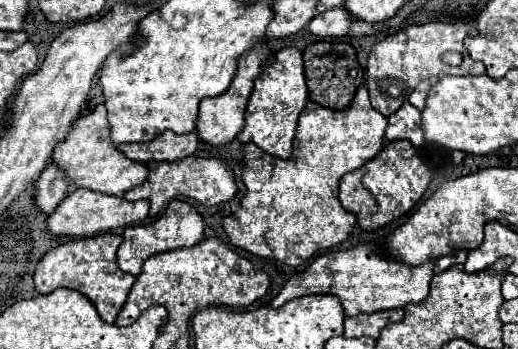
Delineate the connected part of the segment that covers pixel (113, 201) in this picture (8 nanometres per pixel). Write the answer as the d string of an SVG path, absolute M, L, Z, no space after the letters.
M76 189L72 191L48 217L48 231L54 235L70 235L70 237L92 237L98 233L106 233L116 227L128 227L132 223L140 223L148 217L150 203L148 201L126 201L124 197L96 193L92 189Z

